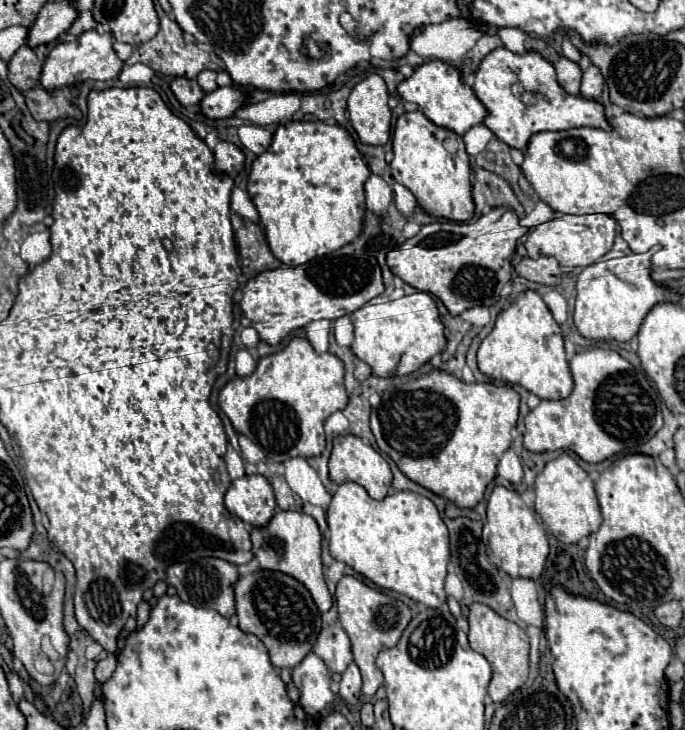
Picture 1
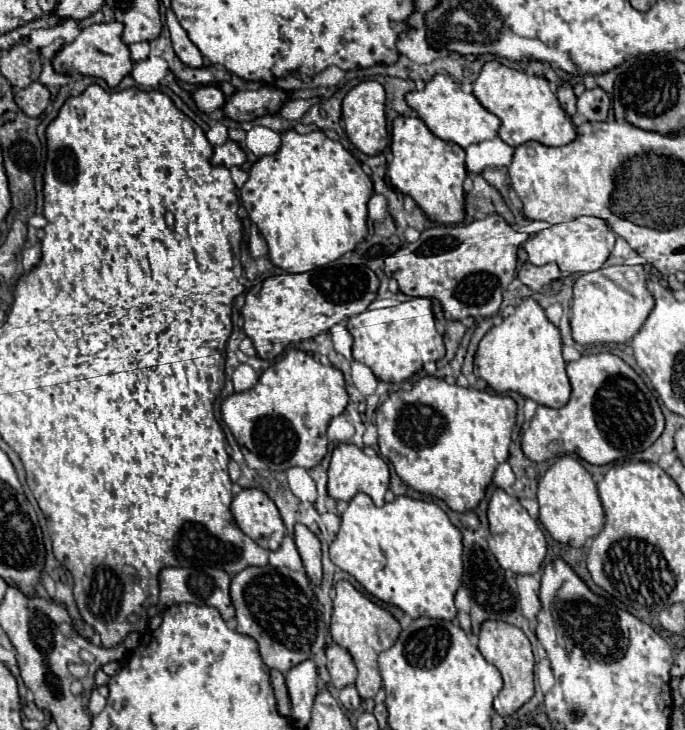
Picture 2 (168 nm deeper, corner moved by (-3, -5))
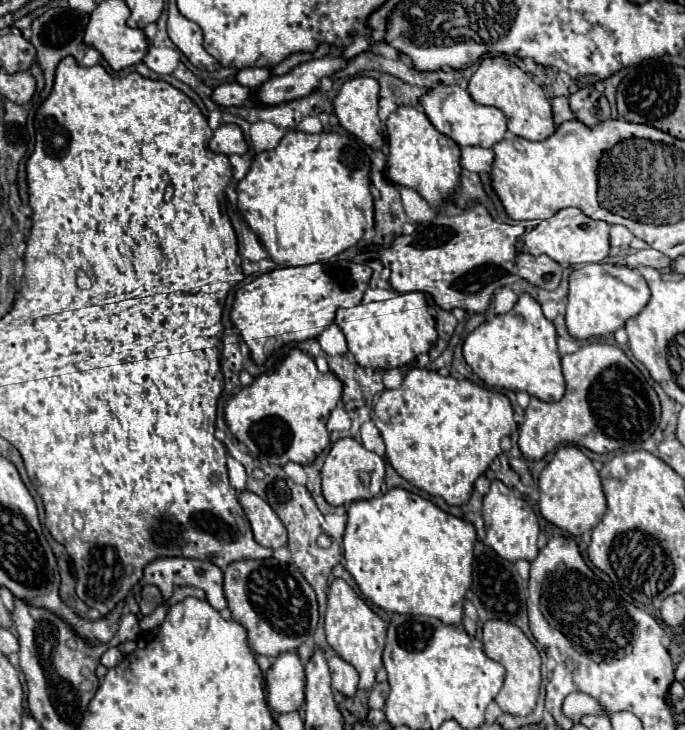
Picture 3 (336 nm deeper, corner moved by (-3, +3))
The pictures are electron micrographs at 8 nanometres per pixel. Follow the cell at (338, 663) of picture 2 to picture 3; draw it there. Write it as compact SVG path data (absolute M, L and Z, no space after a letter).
M334 654L328 658L330 674L332 674L332 688L342 692L344 696L354 696L356 686L358 686L358 672L352 664L348 664L344 658Z

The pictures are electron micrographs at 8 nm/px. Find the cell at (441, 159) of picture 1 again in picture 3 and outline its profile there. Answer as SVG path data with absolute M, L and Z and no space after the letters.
M400 106L394 114L390 114L390 118L386 120L386 128L390 144L386 164L388 180L398 186L416 190L434 210L442 208L442 204L448 200L450 192L456 188L460 180L462 168L458 144L446 134L438 132L426 118L426 114L412 106Z

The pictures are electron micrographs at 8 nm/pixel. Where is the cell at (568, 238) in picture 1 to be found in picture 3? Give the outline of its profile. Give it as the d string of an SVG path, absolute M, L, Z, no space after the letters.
M564 208L556 216L542 220L532 232L524 234L524 246L526 246L528 254L532 254L532 256L546 254L566 268L577 264L602 262L610 250L608 238L610 238L608 222L592 220L580 208Z

